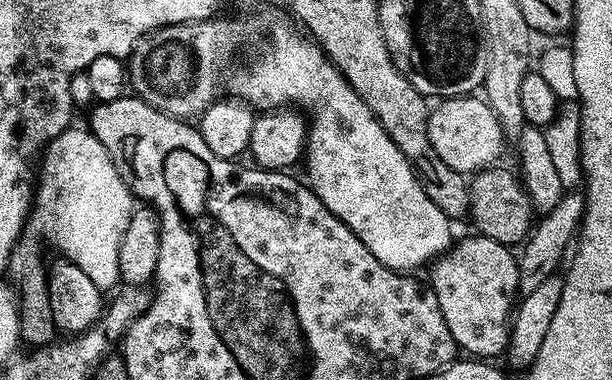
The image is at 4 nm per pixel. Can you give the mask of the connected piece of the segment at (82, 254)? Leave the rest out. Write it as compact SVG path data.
M69 127L47 145L37 172L37 191L33 208L33 216L34 219L39 219L40 230L57 247L63 248L62 255L81 266L81 270L85 270L85 274L93 278L98 288L111 290L120 283L119 243L125 234L125 226L129 226L133 197L121 174L113 166L105 146L101 146L101 142L97 142L97 138L86 127Z

